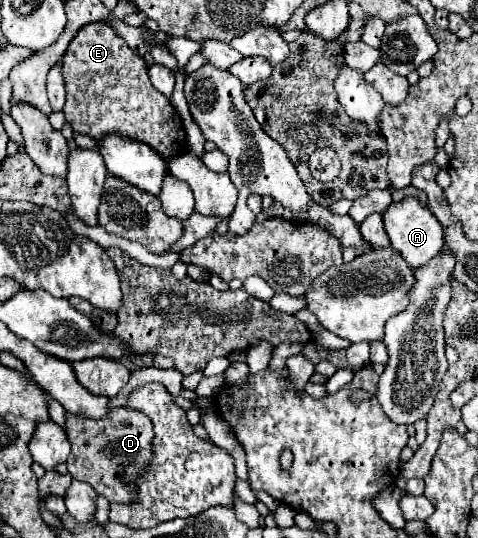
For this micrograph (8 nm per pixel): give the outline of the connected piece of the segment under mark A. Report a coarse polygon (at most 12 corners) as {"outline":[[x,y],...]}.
{"outline":[[418,199],[384,211],[384,227],[412,269],[444,247],[442,225]]}

